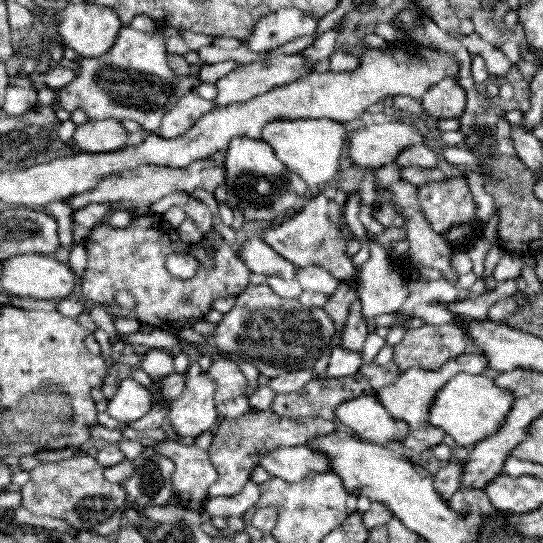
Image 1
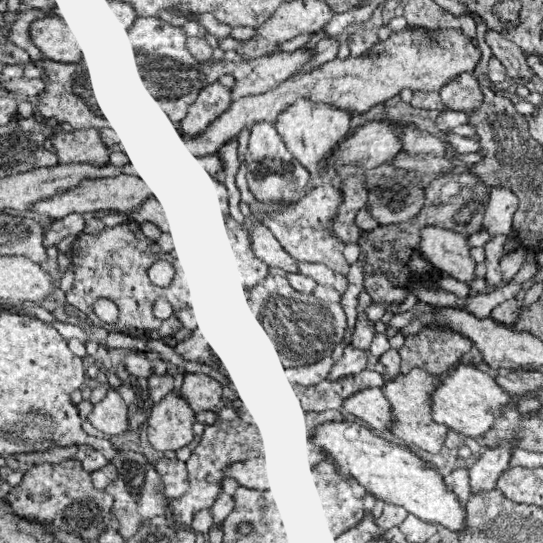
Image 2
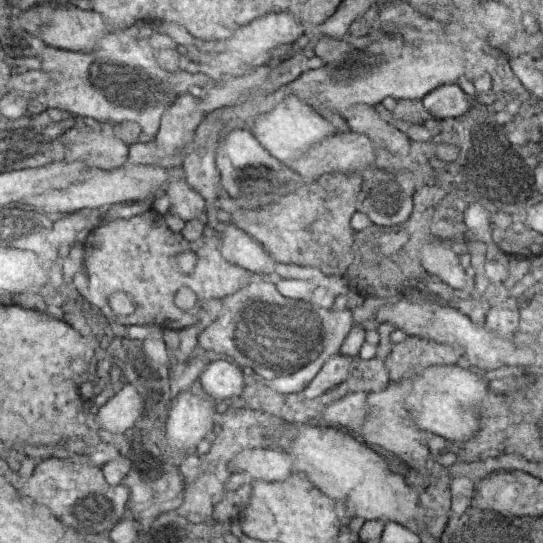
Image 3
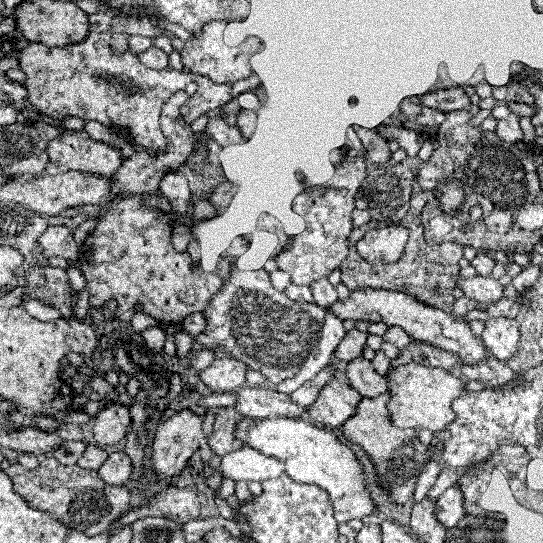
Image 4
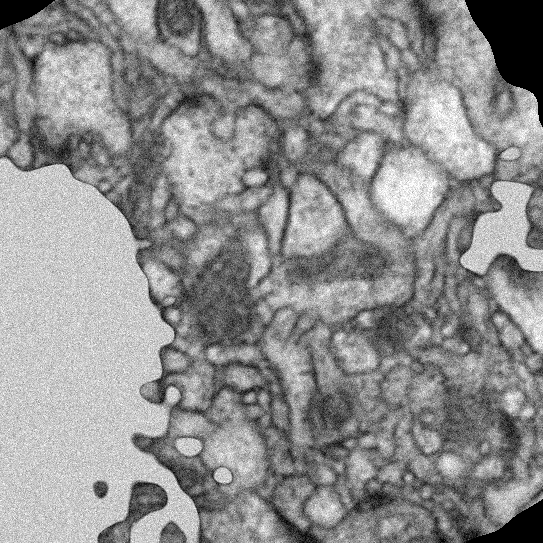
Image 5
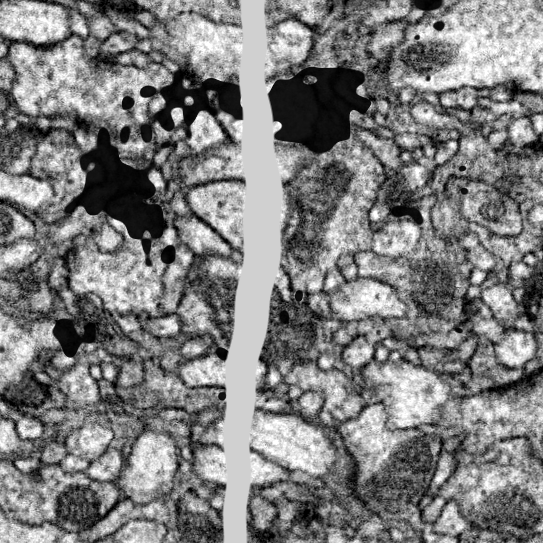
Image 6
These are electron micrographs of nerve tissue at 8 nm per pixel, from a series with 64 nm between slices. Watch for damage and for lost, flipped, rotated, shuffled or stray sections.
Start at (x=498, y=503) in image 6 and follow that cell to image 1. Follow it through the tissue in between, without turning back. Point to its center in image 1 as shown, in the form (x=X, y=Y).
(x=523, y=495)

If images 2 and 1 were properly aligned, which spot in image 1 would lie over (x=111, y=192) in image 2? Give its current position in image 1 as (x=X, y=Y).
(x=129, y=183)

